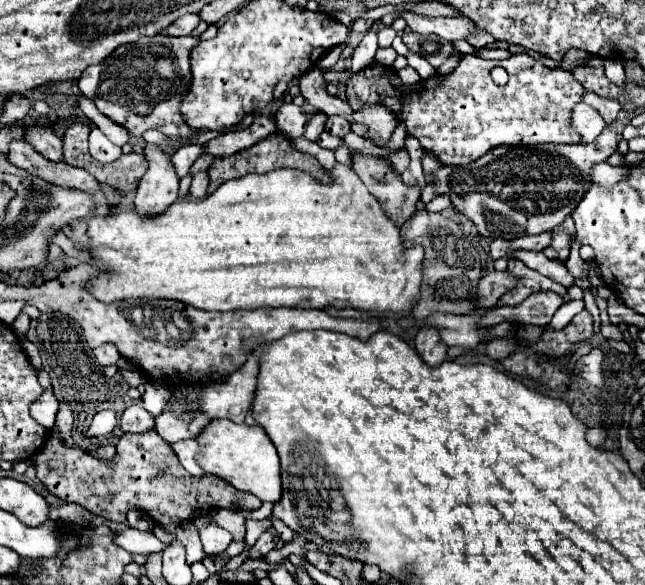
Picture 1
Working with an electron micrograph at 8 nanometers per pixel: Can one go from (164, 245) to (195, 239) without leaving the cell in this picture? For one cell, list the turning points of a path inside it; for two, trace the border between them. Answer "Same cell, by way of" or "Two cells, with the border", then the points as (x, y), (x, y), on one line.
Same cell, by way of (177, 240)

